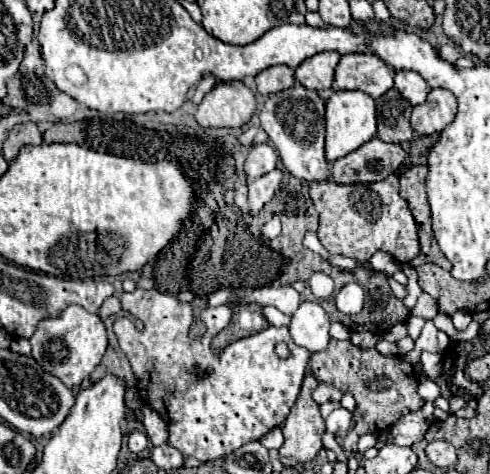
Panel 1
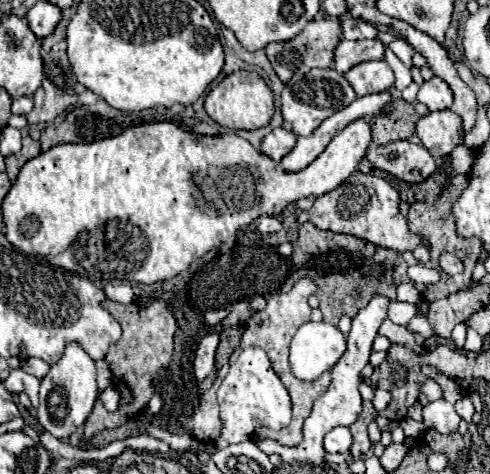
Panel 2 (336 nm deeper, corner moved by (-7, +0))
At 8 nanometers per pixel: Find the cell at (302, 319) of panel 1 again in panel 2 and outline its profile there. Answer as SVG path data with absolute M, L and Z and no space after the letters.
M320 321L320 323L304 323L296 335L292 337L290 343L290 369L294 373L294 377L298 377L300 381L314 381L318 379L324 371L330 371L338 359L344 355L346 351L346 337L340 333L338 327Z

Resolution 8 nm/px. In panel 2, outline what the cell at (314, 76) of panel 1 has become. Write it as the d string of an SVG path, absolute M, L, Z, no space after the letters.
M342 39L334 53L334 69L338 73L346 73L354 65L374 59L384 59L384 43L380 39L362 39L362 41Z

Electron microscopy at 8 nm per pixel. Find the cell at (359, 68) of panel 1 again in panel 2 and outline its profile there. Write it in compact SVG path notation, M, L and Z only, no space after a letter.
M384 59L358 63L348 73L344 73L344 77L350 81L350 85L354 87L358 97L370 95L370 93L380 93L394 85L394 73Z

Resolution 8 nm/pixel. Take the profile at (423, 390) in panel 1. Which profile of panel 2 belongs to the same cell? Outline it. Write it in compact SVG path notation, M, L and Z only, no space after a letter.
M446 399L432 401L424 405L424 425L436 429L438 433L456 433L460 423L460 415L456 413L454 405Z

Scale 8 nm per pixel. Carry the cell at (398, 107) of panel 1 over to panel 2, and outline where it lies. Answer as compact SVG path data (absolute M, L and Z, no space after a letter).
M398 97L396 101L392 101L392 105L388 105L382 115L370 119L372 141L376 145L386 145L392 141L410 139L410 135L414 135L418 119L420 117L414 111L414 105Z

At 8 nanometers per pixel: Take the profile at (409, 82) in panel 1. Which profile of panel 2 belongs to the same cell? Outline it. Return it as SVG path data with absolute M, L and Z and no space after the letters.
M432 77L430 81L426 81L418 91L416 99L422 101L430 111L442 111L452 107L452 91L448 83L440 77Z

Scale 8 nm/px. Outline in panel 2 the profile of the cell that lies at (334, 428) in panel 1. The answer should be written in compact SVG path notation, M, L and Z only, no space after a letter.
M336 427L324 435L324 449L328 453L348 453L352 445L352 433L348 427Z

